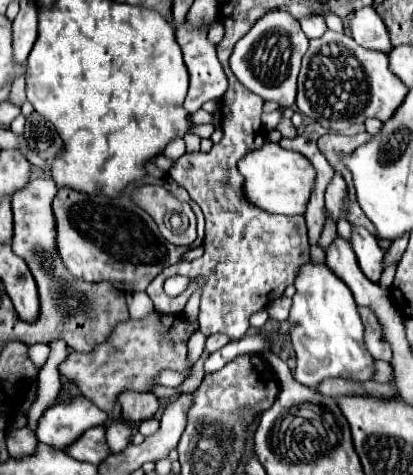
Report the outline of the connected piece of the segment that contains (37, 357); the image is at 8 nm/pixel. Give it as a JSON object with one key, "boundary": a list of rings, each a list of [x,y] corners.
{"boundary":[[[31,344],[29,346],[29,358],[37,368],[43,368],[43,364],[49,358],[49,346],[47,344]]]}

